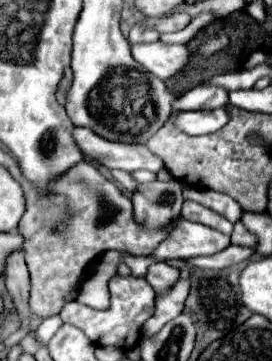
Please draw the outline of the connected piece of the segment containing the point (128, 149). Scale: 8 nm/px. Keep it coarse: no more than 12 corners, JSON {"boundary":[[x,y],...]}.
{"boundary":[[84,127],[72,139],[86,159],[106,169],[158,173],[164,165],[148,147],[104,141]]}

